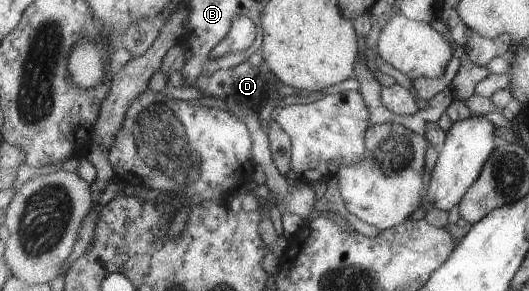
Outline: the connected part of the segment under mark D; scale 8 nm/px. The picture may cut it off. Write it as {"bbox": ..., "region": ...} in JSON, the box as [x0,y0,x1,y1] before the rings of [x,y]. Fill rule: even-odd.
{"bbox":[194,62,284,114],"region":[[[242,62],[240,65],[227,70],[216,70],[211,74],[204,72],[200,75],[194,87],[201,89],[204,96],[222,100],[229,107],[237,106],[238,108],[243,108],[244,110],[258,114],[266,104],[265,100],[267,100],[268,97],[273,97],[274,92],[281,85],[284,85],[284,83],[276,77],[265,62],[260,66]],[[270,73],[274,75],[275,80],[268,81],[268,75],[270,75]]]}

